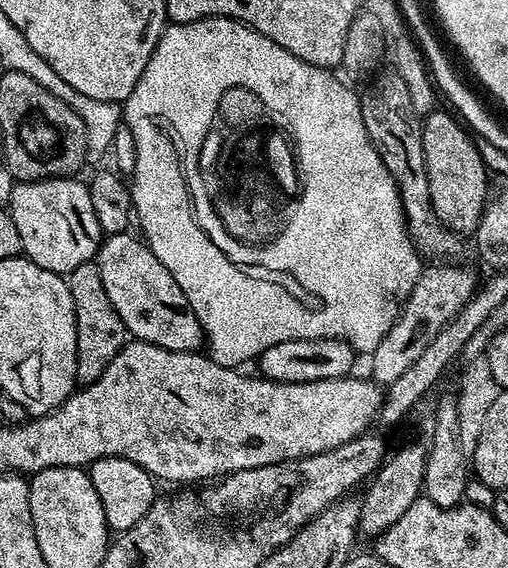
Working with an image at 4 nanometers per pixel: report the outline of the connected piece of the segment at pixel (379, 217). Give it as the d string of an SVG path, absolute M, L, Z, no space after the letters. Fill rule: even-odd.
M221 17L197 19L191 23L170 23L163 31L148 65L144 65L142 75L154 75L154 163L132 163L132 178L138 183L138 187L129 187L129 189L138 189L138 195L130 195L132 211L136 216L136 223L142 226L143 233L141 232L141 234L144 236L146 246L164 265L164 269L168 269L168 273L172 273L172 277L176 277L176 285L180 285L180 289L184 289L184 297L188 297L188 305L192 309L192 313L196 313L202 326L205 346L207 348L210 346L208 348L210 358L225 367L241 368L243 366L241 363L246 363L249 359L250 362L257 360L258 356L264 353L264 349L272 349L272 345L280 345L280 341L296 341L297 339L343 339L349 347L354 348L355 352L373 353L380 345L380 341L384 341L388 329L392 329L394 319L402 304L412 293L412 285L416 285L416 281L424 269L423 256L418 254L418 250L415 249L414 243L410 239L410 230L406 227L406 214L402 212L402 198L396 189L396 181L392 177L392 173L388 173L384 161L380 161L380 153L376 153L374 147L362 147L364 121L354 123L354 106L360 102L359 96L356 91L354 95L353 89L345 87L334 74L333 70L308 65L308 61L300 61L300 57L288 53L288 49L274 46L268 37L264 37L258 31L253 31L245 23ZM214 99L218 99L218 219L214 219L214 215L210 215L210 203L206 203L206 195L202 195L202 183L198 183L198 175L194 175L194 159L198 159L198 143L202 143L202 131L206 131L206 123L210 123L210 111L214 111ZM250 119L270 119L270 123L274 123L274 131L282 131L282 135L286 135L286 147L290 147L290 159L294 159L294 191L286 191L286 195L282 195L282 191L278 191L278 195L266 195L266 191L250 191L250 187L238 187L238 183L234 183L234 179L226 179L226 171L222 171L222 155L226 155L226 147L230 147L230 135L234 135L234 131L238 131L238 127L242 127L242 123L250 123ZM226 211L246 211L246 215L250 215L250 223L258 223L258 227L262 227L262 231L258 231L258 235L234 235L234 231L230 231L230 227L226 227Z

